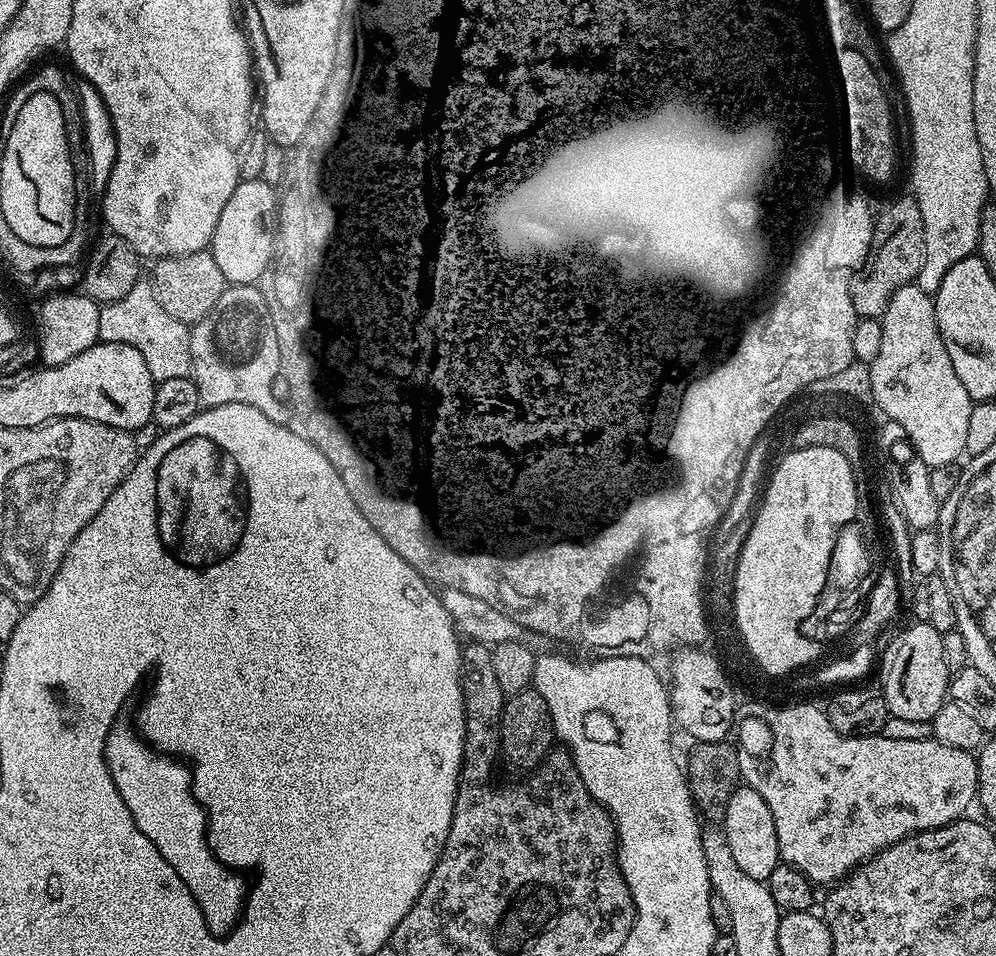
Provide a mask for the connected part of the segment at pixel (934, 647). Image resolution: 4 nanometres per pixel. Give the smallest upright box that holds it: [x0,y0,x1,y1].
[882,622,950,722]

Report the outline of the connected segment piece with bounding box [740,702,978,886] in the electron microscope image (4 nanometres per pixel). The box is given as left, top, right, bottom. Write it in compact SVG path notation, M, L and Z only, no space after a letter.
M796 702L796 764L794 766L790 764L788 770L776 770L776 768L770 768L768 764L756 764L756 762L746 760L746 762L740 763L740 774L747 787L758 790L758 794L762 794L762 802L766 802L766 806L770 806L770 814L774 814L774 830L778 834L778 850L781 861L791 868L797 868L813 886L820 886L820 884L832 886L851 874L855 868L859 868L864 861L877 856L889 844L898 842L907 836L913 836L915 832L941 828L961 819L967 813L964 811L974 804L978 796L976 761L977 757L971 751L955 749L954 746L944 745L942 741L935 738L911 740L910 738L888 738L881 734L843 736L841 732L834 730L834 726L830 726L828 713L823 707L815 708L814 705L806 704L806 702Z

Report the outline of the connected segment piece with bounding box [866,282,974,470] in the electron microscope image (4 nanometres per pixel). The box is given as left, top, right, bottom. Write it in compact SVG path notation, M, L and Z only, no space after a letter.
M915 282L902 286L892 295L880 320L882 326L882 346L878 349L878 358L867 369L869 382L867 387L873 398L885 412L887 419L901 428L914 456L922 458L928 469L938 466L952 466L959 456L965 455L966 430L970 419L973 400L966 394L966 386L958 378L954 365L950 363L950 354L946 354L946 342L938 330L934 314L935 299L924 292Z

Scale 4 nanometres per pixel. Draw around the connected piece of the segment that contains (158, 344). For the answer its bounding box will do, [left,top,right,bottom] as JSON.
[99,278,192,383]

